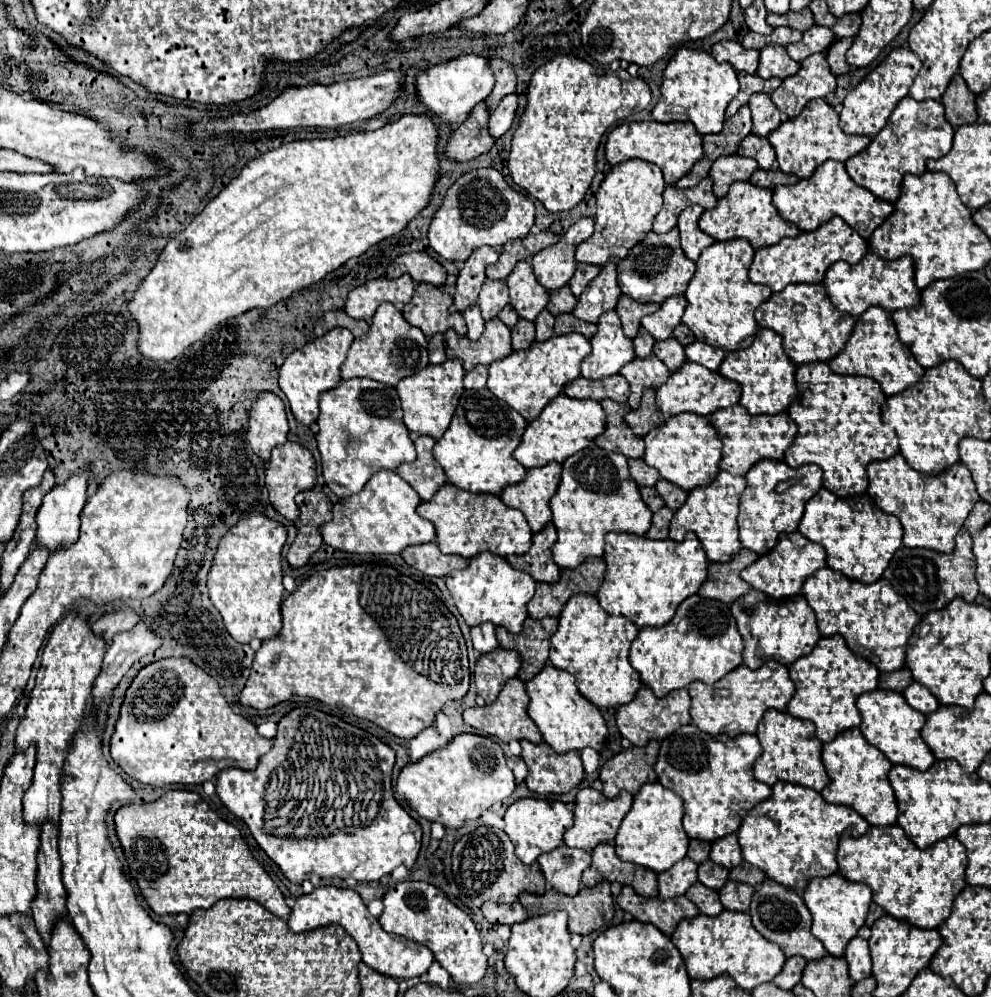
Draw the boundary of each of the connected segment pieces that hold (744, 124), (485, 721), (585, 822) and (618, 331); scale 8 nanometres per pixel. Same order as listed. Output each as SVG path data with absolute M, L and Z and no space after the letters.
M744 105L732 119L726 121L726 125L720 133L704 137L704 157L714 161L720 155L734 155L738 151L740 141L746 135L750 135L750 127L752 127L750 107Z
M510 679L504 689L500 691L498 699L492 705L484 705L484 707L472 707L464 711L464 723L474 727L476 731L480 731L480 735L486 737L496 737L502 743L510 743L510 741L532 741L534 745L538 745L542 741L542 733L538 731L538 727L534 725L534 721L528 717L528 693L526 693L526 685L520 679Z
M586 787L580 789L576 795L576 811L574 811L574 827L564 833L564 843L568 847L580 847L592 851L598 843L610 843L616 837L616 831L632 807L632 795L620 791L618 799L606 799L600 791Z
M608 311L600 317L598 333L590 339L590 343L592 353L582 361L582 377L590 381L616 375L636 357L634 343L622 333L620 317L616 311Z

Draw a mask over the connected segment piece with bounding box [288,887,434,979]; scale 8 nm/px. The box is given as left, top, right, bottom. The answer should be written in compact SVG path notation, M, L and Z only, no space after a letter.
M316 887L310 895L302 895L296 899L296 905L288 917L288 927L294 933L304 933L304 931L312 931L318 927L326 927L326 925L340 925L344 927L344 931L358 943L360 951L362 951L362 961L392 979L412 979L412 977L422 977L432 961L434 955L428 947L416 943L416 941L408 941L404 937L396 937L392 933L386 933L378 919L372 917L364 905L364 901L360 899L360 895L352 889L338 889L338 887Z

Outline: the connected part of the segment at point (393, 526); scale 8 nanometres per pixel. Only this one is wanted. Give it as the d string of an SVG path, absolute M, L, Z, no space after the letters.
M378 471L364 491L334 503L334 519L324 523L318 531L326 545L344 553L400 555L410 545L422 545L436 539L434 525L416 513L420 503L422 499L402 477L392 471Z

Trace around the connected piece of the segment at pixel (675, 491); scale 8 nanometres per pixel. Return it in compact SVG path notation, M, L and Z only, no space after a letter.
M660 479L660 481L656 483L656 491L662 495L664 503L666 503L672 511L680 509L682 503L688 499L688 491L684 491L684 489L672 485L672 483L666 481L666 479Z

